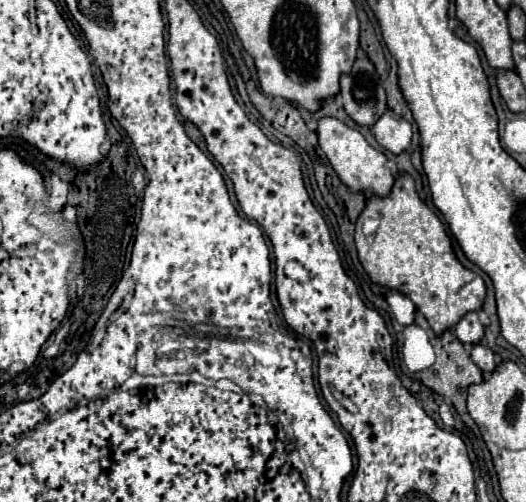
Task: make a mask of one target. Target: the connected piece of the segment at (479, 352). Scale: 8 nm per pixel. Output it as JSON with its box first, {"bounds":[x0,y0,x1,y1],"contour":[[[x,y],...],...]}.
{"bounds":[470,344,496,374],"contour":[[[474,344],[472,346],[472,354],[470,354],[472,362],[484,372],[484,374],[490,374],[494,368],[496,368],[496,356],[490,348],[482,346],[482,344]]]}

